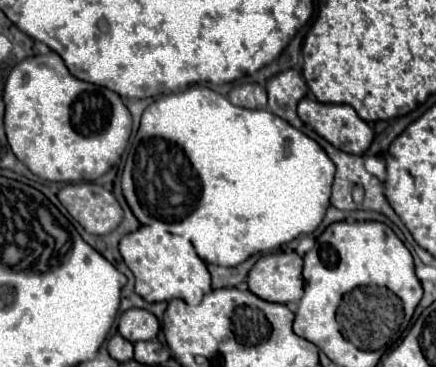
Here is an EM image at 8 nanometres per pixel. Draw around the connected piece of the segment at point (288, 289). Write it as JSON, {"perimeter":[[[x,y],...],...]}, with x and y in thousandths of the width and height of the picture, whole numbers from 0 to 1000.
{"perimeter":[[[677,684],[599,700],[571,738],[567,777],[603,820],[681,826],[695,809],[695,706]]]}

